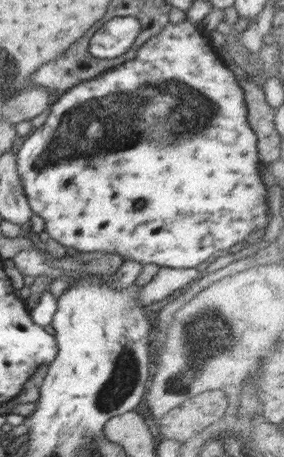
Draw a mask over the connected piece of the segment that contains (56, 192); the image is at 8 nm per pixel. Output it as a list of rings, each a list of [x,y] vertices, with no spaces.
[[[187,20],[176,24],[168,22],[157,36],[152,36],[145,44],[140,46],[136,52],[136,57],[133,60],[124,61],[124,63],[119,64],[118,67],[106,70],[103,74],[99,74],[88,81],[83,81],[77,84],[77,86],[70,88],[68,91],[62,92],[61,97],[59,97],[54,105],[50,106],[51,112],[49,112],[49,116],[47,116],[44,125],[36,128],[35,132],[29,135],[29,138],[24,142],[21,150],[16,154],[17,170],[22,176],[22,187],[24,188],[24,193],[26,194],[29,206],[34,214],[43,218],[45,222],[45,232],[47,232],[53,240],[57,240],[57,242],[61,243],[67,249],[72,248],[79,252],[90,252],[94,256],[118,252],[125,260],[133,259],[137,262],[142,262],[143,264],[158,264],[161,267],[165,266],[171,268],[195,268],[201,264],[201,262],[205,262],[211,254],[215,254],[215,252],[219,252],[219,250],[227,250],[227,248],[237,249],[247,236],[251,236],[253,232],[266,228],[268,225],[268,186],[260,175],[261,161],[258,159],[258,150],[256,149],[256,142],[258,140],[255,131],[251,128],[248,121],[248,107],[249,103],[245,99],[245,90],[240,85],[234,72],[227,67],[227,64],[222,58],[217,56],[206,28],[201,25],[201,23],[190,23]]]

